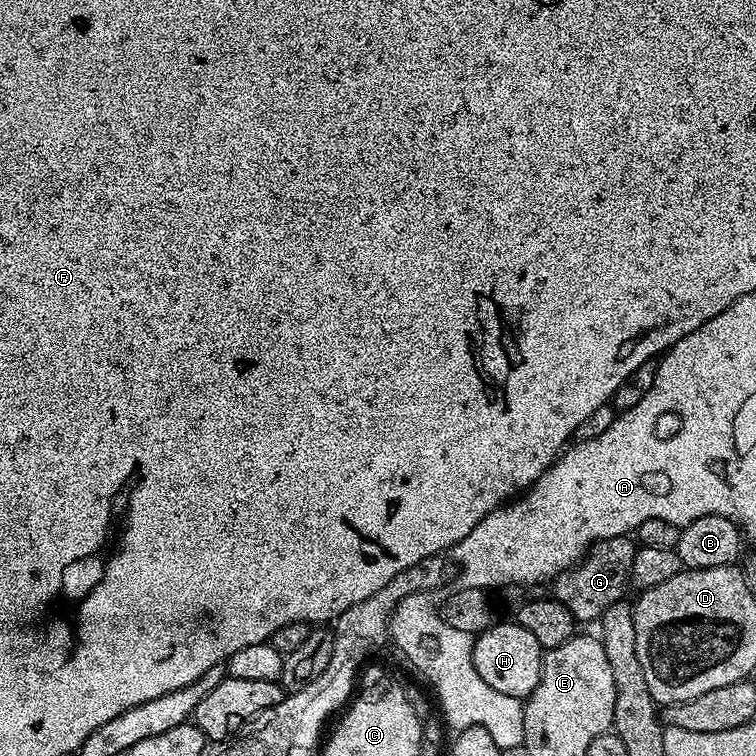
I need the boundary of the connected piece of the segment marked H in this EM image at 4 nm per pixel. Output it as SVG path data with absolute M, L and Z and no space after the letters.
M498 622L490 630L479 633L472 645L474 670L478 670L482 682L486 682L486 686L494 686L494 690L499 690L501 694L521 698L527 698L538 686L544 653L545 649L540 647L538 638L515 622Z

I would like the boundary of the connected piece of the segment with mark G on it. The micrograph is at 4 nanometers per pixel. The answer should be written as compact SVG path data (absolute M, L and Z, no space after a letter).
M631 535L606 538L591 545L579 564L571 571L562 572L556 577L555 599L560 600L562 606L570 610L570 614L577 622L599 621L600 615L610 606L614 606L614 602L625 599L624 587L627 589L630 584L637 547L637 541Z

